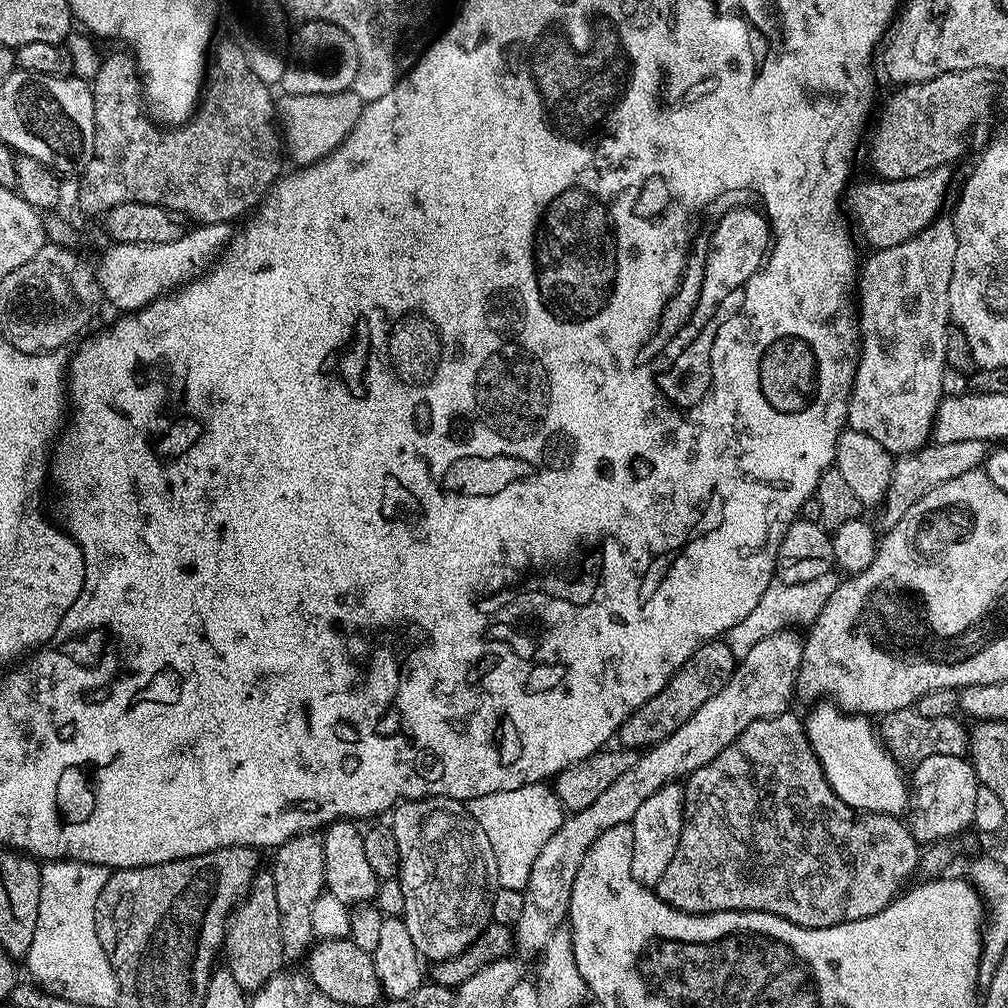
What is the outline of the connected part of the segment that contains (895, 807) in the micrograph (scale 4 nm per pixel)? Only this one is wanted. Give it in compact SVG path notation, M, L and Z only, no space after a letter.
M820 704L809 716L806 716L806 733L808 742L812 747L824 777L828 780L837 800L861 812L884 812L887 816L899 817L900 811L910 804L910 784L903 776L901 765L895 756L888 751L883 739L878 735L874 724L864 714L860 716L847 716L839 712L832 704Z

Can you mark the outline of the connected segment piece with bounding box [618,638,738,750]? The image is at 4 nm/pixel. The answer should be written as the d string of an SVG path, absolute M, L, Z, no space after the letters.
M723 639L709 640L684 663L682 668L677 668L663 690L654 694L650 702L646 702L624 721L618 733L618 740L624 743L621 745L628 750L644 750L670 738L670 734L674 734L678 726L682 726L692 717L698 706L710 702L710 698L718 694L718 690L722 690L726 682L730 682L730 678L736 673L737 663L736 653Z

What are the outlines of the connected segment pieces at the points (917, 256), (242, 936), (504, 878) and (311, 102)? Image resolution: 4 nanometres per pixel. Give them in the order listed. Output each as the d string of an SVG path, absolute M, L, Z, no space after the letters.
M951 219L935 220L925 223L901 244L873 251L860 272L860 336L864 345L860 348L860 361L854 364L846 422L862 434L870 434L892 454L914 452L929 443L936 408L944 392L946 330L950 323L948 283L950 274L954 274L956 226Z
M257 871L247 885L246 891L239 897L238 903L232 909L226 921L222 952L223 955L224 952L228 955L226 967L230 974L234 974L234 982L238 982L238 986L243 988L245 993L248 994L256 992L271 976L277 975L281 971L280 963L283 962L284 956L286 956L286 949L284 943L280 941L278 894L276 893L276 883L274 882L271 871Z
M544 782L527 784L518 790L482 794L482 798L467 801L467 805L472 823L486 830L494 846L494 858L500 867L499 887L523 892L528 885L530 870L534 870L534 858L542 854L542 846L550 842L566 819L553 789Z
M353 89L332 95L283 93L274 102L274 114L285 151L287 155L289 152L299 167L310 167L338 150L360 122L363 109L364 101Z

